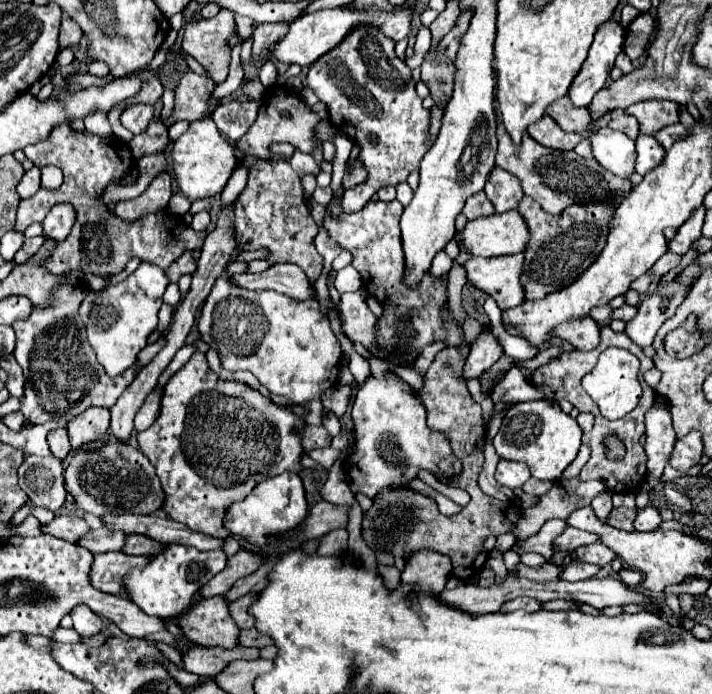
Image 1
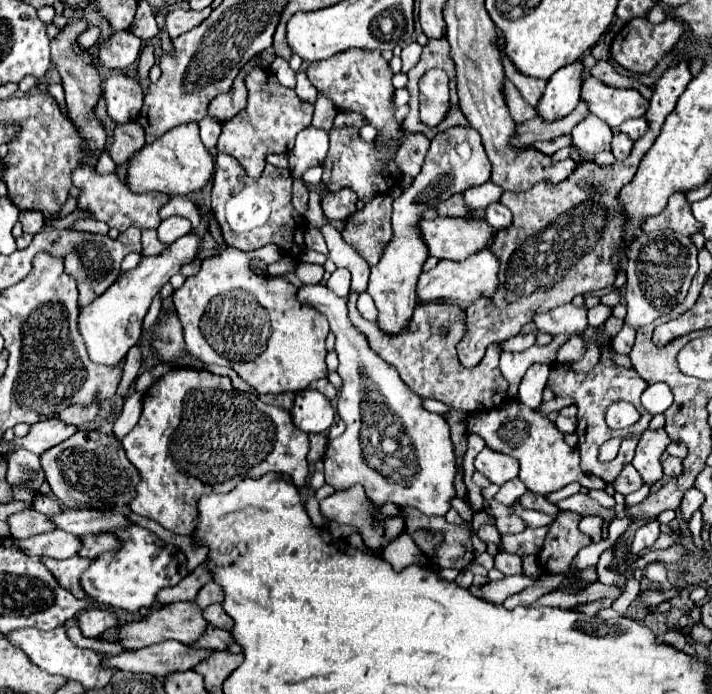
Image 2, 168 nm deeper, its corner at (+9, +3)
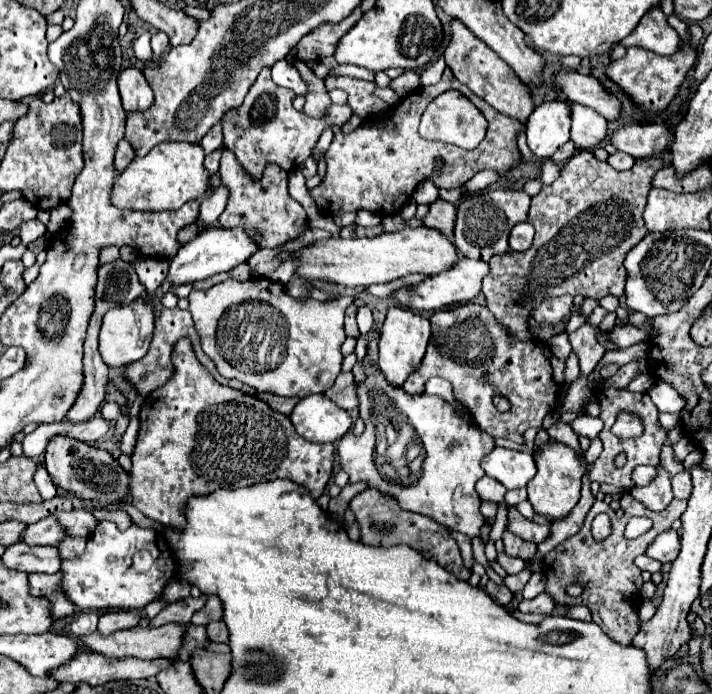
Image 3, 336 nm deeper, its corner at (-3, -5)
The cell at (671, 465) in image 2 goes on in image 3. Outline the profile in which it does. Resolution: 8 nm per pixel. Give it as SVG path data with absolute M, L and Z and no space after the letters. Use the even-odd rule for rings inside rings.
M682 470L676 476L672 476L672 490L676 498L688 498L692 494L692 478L688 470Z

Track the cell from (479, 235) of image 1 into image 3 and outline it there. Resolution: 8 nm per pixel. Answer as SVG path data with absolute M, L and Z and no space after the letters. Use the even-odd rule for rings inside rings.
M406 228L392 234L378 234L374 238L352 238L344 240L340 236L318 240L294 254L282 254L282 260L296 256L300 258L298 274L306 280L328 280L338 282L342 286L370 286L370 284L382 284L396 278L404 278L412 272L422 274L440 274L460 260L460 252L454 242L448 240L446 234L442 234L436 228Z

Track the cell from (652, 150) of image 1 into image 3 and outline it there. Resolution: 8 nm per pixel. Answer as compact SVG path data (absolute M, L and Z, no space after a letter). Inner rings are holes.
M614 152L614 154L610 154L608 164L610 164L612 168L616 168L616 170L628 170L628 168L632 168L634 160L636 160L634 156L628 156L628 154L624 154L624 152Z

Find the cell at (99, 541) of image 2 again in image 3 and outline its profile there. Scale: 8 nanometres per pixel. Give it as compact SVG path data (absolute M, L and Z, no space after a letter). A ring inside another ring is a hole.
M68 538L68 540L64 540L64 544L60 544L58 548L60 548L60 554L66 558L66 560L72 560L72 558L76 558L76 556L80 556L80 554L84 554L84 550L86 550L86 540L88 538Z

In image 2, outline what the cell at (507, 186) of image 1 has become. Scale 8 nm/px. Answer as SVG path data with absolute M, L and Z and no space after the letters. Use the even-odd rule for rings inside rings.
M494 202L486 210L486 220L498 232L498 230L504 230L504 228L510 228L512 214L510 214L510 210L506 206L502 206L500 202Z

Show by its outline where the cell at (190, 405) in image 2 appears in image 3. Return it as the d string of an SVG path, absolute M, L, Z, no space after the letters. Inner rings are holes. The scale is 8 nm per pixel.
M180 340L176 344L172 362L176 366L174 376L152 394L146 396L140 410L140 432L132 454L132 504L148 518L158 520L170 528L186 526L186 504L192 496L208 496L220 488L236 490L254 486L260 482L286 478L304 488L316 500L324 494L334 466L334 446L314 444L304 440L292 428L288 416L276 412L256 396L242 394L234 388L218 384L196 360L190 342Z

